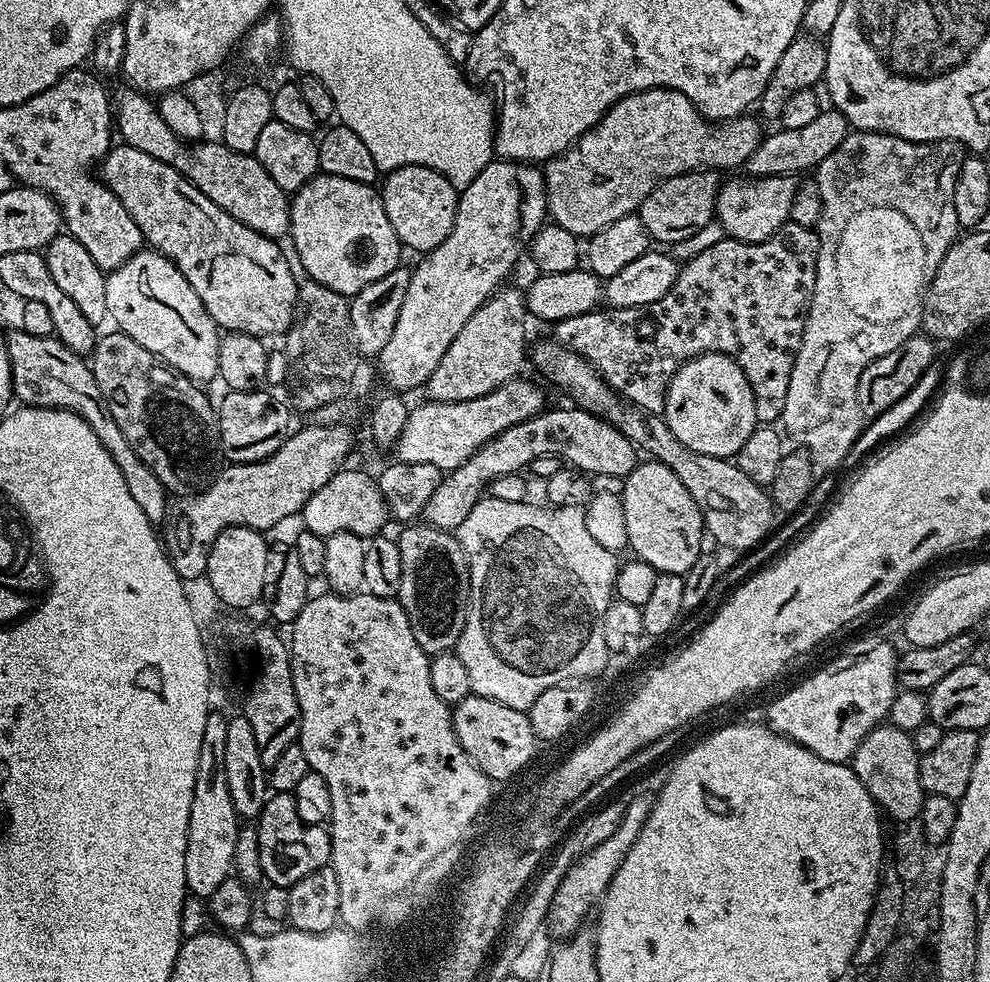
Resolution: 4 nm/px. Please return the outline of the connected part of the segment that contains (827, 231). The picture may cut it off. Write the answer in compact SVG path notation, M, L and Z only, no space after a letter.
M849 131L848 137L814 169L814 182L818 186L818 194L822 194L822 218L814 229L820 240L818 246L818 266L814 294L808 307L808 315L804 318L804 333L800 339L800 349L794 358L794 370L790 370L790 390L786 390L786 406L782 417L783 431L797 440L799 447L807 452L817 469L841 467L847 454L854 446L866 424L866 417L860 413L858 406L858 378L862 378L862 370L870 366L882 354L890 354L890 350L898 350L902 342L921 331L924 319L924 299L928 293L928 283L934 278L946 250L957 239L958 225L954 214L954 186L956 185L956 169L962 166L966 155L965 145L957 140L935 140L929 144L910 142L906 138L891 136L885 132Z

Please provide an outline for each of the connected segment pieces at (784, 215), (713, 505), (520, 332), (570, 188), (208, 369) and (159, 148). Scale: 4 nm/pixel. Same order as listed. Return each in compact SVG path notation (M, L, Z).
M757 176L743 179L725 179L721 183L720 193L716 199L715 219L724 227L725 237L742 242L762 242L789 223L788 215L790 214L790 206L794 202L798 180L796 176Z
M548 338L548 340L542 341L536 349L533 350L532 348L530 364L531 362L554 387L561 388L572 399L569 401L575 407L584 408L590 414L602 418L606 423L613 424L629 442L636 445L645 457L670 466L670 470L674 470L674 474L678 474L678 478L682 478L682 486L686 486L686 490L690 490L690 498L694 498L694 502L698 502L698 510L704 519L707 535L711 539L713 536L722 547L742 548L740 550L753 549L763 543L773 531L772 512L774 513L774 505L771 496L761 485L755 484L750 478L746 478L746 474L742 474L742 470L731 459L723 456L711 456L710 454L698 454L694 450L682 446L682 442L678 442L678 438L674 438L674 430L670 430L670 426L665 422L663 415L643 412L637 404L629 404L620 393L615 392L600 377L600 373L596 371L592 363L583 360L577 352L571 352L563 344L557 344L555 339Z
M501 287L489 297L450 344L438 367L428 379L424 394L431 403L449 404L454 401L470 401L492 393L506 381L515 379L523 362L526 362L527 301L523 291Z
M647 88L632 92L609 106L593 128L543 165L548 216L577 238L590 238L598 234L598 230L610 226L610 222L633 215L646 194L650 194L650 190L666 178L674 178L683 172L725 170L736 168L739 164L740 167L747 165L750 154L754 154L762 139L761 121L753 116L745 114L732 120L713 122L699 112L686 94L673 88Z
M141 250L134 253L129 260L122 262L122 266L111 269L105 275L106 282L106 306L111 323L119 331L124 332L138 346L146 346L160 360L163 360L169 368L175 368L182 376L187 376L193 382L205 382L204 380L216 380L220 367L218 366L218 354L220 353L221 329L217 328L214 318L202 306L202 298L194 294L194 286L186 282L182 270L174 266L172 260L168 260L155 250Z
M124 86L117 96L115 93L114 128L123 143L134 146L134 150L142 150L142 154L150 154L150 158L158 158L158 162L166 162L170 166L174 166L188 178L194 187L202 190L202 194L206 194L206 198L210 198L210 202L214 202L219 208L226 210L226 214L238 218L238 222L250 226L250 230L258 230L258 234L269 236L275 241L279 241L280 236L287 237L289 235L289 193L284 192L282 186L278 186L278 182L274 182L274 178L270 178L270 174L266 174L266 170L262 170L262 162L258 162L255 155L230 150L223 142L204 144L205 142L188 143L181 140L178 134L174 134L174 130L170 130L170 126L166 126L166 122L162 122L160 109L154 103L153 97L138 92L131 86Z

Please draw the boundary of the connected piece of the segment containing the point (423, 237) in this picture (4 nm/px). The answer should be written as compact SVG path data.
M402 166L387 173L383 180L384 188L379 189L379 194L386 206L386 218L390 218L390 226L394 226L401 245L419 254L433 252L454 226L454 214L460 201L458 189L445 176L426 166Z

